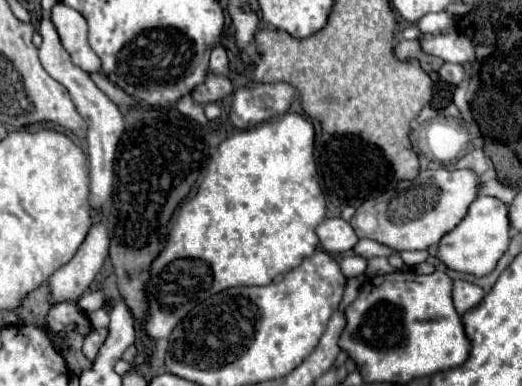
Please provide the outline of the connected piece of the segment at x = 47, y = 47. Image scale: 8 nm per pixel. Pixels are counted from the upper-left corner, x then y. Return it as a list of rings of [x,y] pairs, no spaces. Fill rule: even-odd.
[[[49,19],[41,21],[39,33],[43,37],[43,43],[39,47],[39,57],[41,57],[45,71],[69,91],[71,99],[75,101],[77,109],[81,111],[81,115],[85,117],[85,121],[89,125],[87,153],[89,153],[89,175],[91,175],[91,205],[105,207],[105,203],[109,201],[109,195],[111,195],[111,185],[113,185],[113,159],[115,159],[119,137],[123,133],[123,115],[121,115],[119,107],[111,99],[107,99],[105,93],[93,83],[89,73],[85,73],[83,69],[79,69],[71,63],[69,53],[63,49],[59,35]]]

